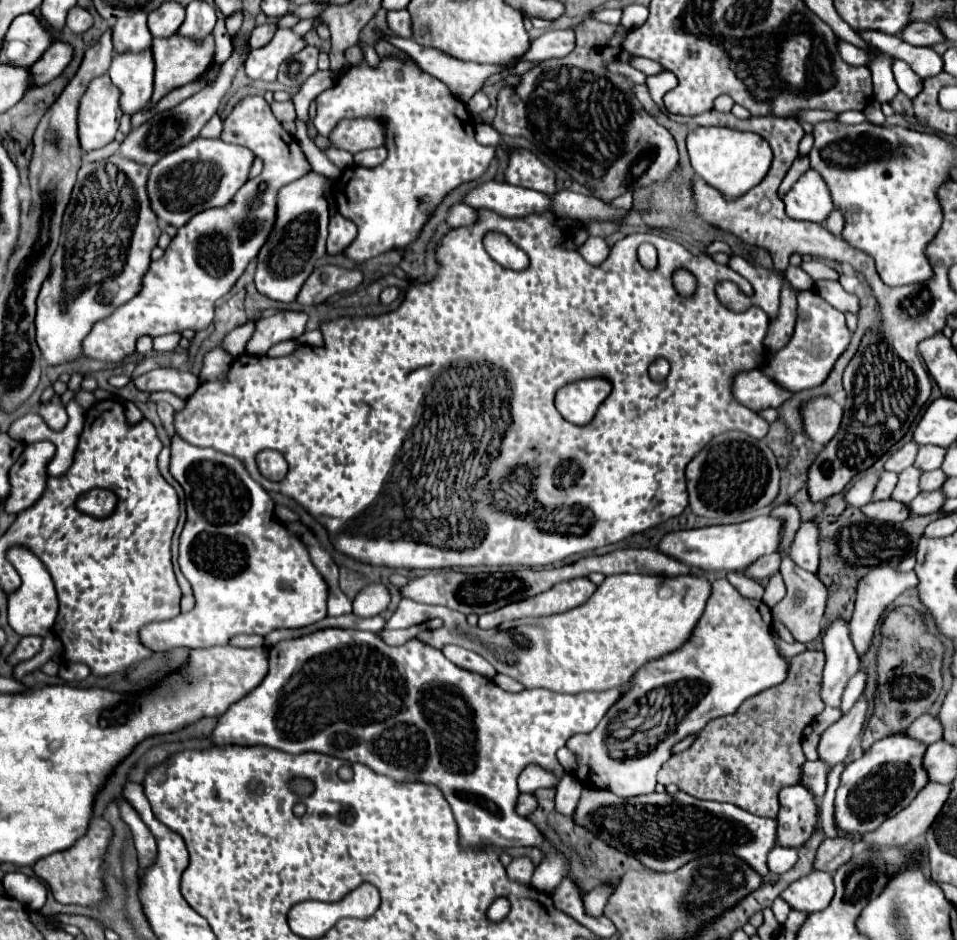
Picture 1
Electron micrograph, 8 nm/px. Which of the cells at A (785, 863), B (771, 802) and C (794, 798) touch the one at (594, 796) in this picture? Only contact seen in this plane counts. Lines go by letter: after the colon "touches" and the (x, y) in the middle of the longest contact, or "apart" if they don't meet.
A: touches (766, 858)
B: touches (726, 802)
C: touches (776, 830)

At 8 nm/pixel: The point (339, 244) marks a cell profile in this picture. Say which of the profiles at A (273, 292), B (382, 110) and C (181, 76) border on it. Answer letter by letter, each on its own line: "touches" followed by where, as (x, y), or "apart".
A: touches (328, 231)
B: touches (355, 226)
C: apart

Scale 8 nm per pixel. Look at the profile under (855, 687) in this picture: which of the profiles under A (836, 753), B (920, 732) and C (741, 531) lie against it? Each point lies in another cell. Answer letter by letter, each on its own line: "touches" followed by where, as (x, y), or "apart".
A: touches (853, 705)
B: apart
C: apart

